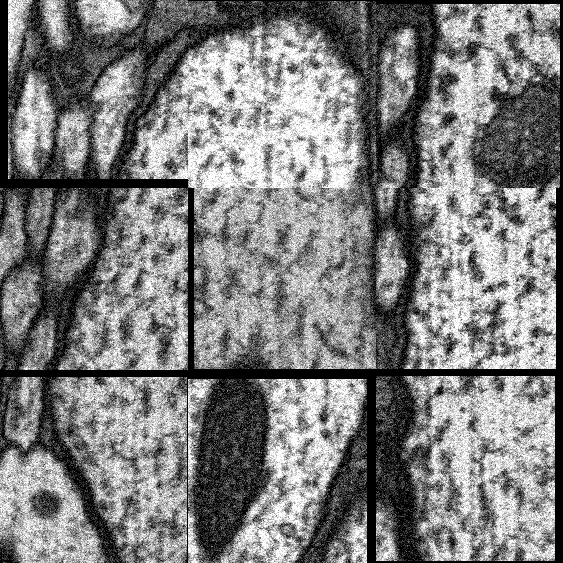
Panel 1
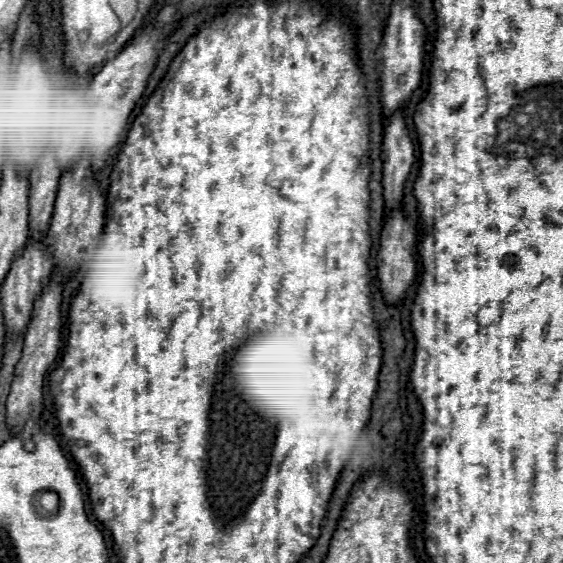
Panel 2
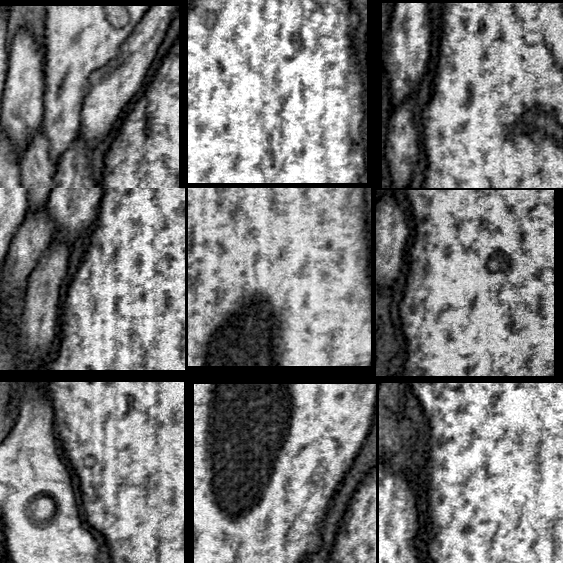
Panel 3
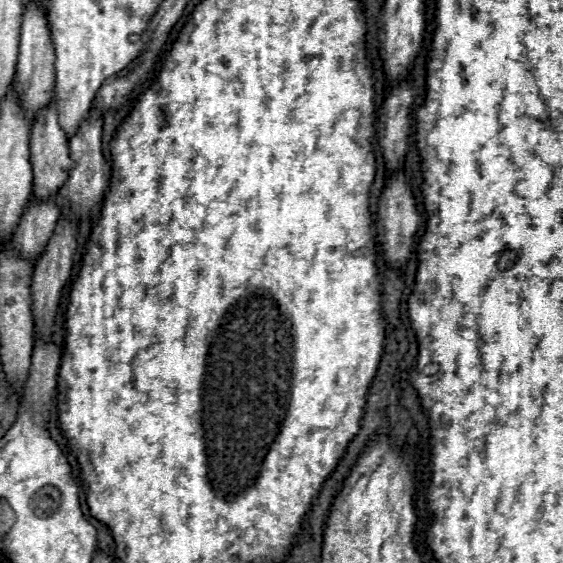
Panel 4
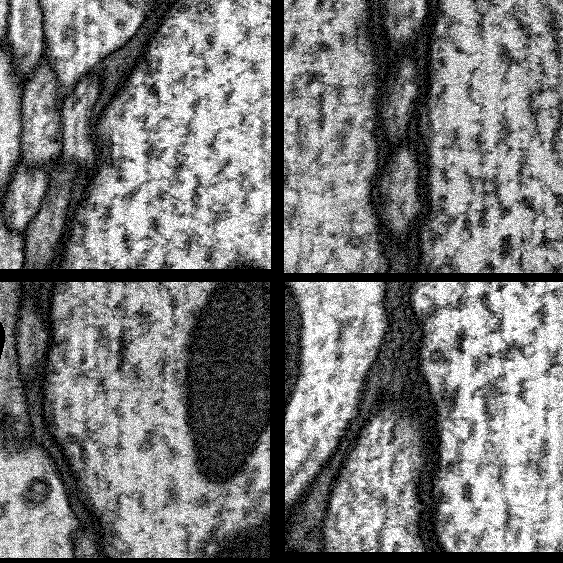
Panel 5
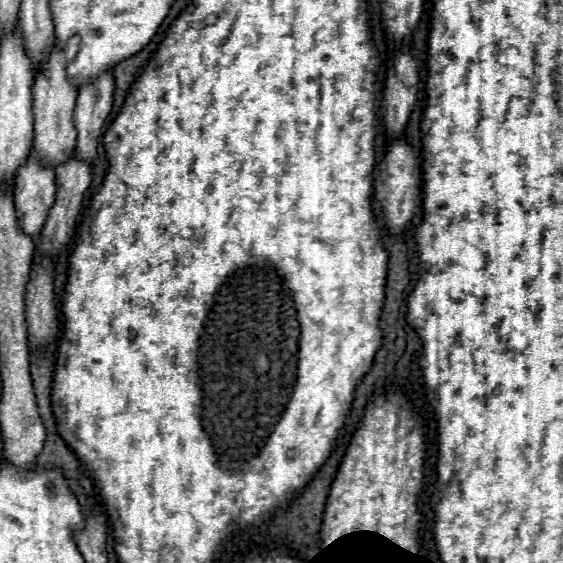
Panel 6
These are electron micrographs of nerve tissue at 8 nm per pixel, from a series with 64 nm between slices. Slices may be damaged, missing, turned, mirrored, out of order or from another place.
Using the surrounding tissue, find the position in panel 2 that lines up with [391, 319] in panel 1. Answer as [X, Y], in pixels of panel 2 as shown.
[398, 326]

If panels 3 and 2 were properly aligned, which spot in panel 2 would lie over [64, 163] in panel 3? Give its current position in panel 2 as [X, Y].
[74, 157]

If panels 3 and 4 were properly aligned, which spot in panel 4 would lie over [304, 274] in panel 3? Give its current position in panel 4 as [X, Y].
[309, 283]

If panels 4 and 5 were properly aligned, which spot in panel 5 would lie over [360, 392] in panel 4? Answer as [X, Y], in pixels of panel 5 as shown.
[363, 380]

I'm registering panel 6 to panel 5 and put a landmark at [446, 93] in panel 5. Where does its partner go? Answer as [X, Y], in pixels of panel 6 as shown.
[444, 102]

